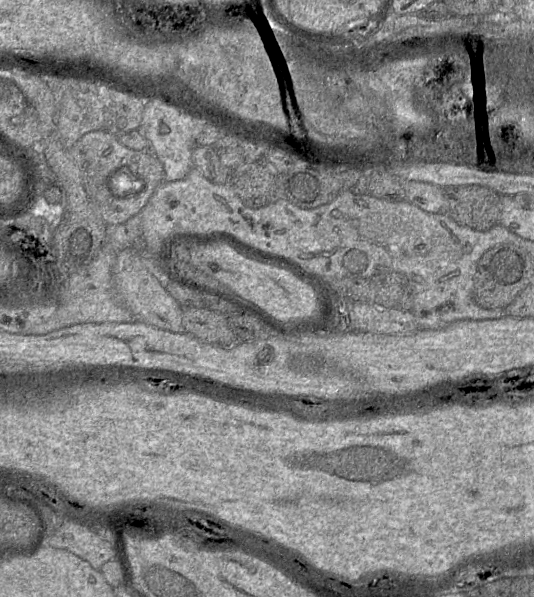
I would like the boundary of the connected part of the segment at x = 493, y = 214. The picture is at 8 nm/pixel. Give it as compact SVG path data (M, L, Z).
M478 184L441 187L447 199L447 214L460 224L478 231L486 231L499 223L501 195Z

